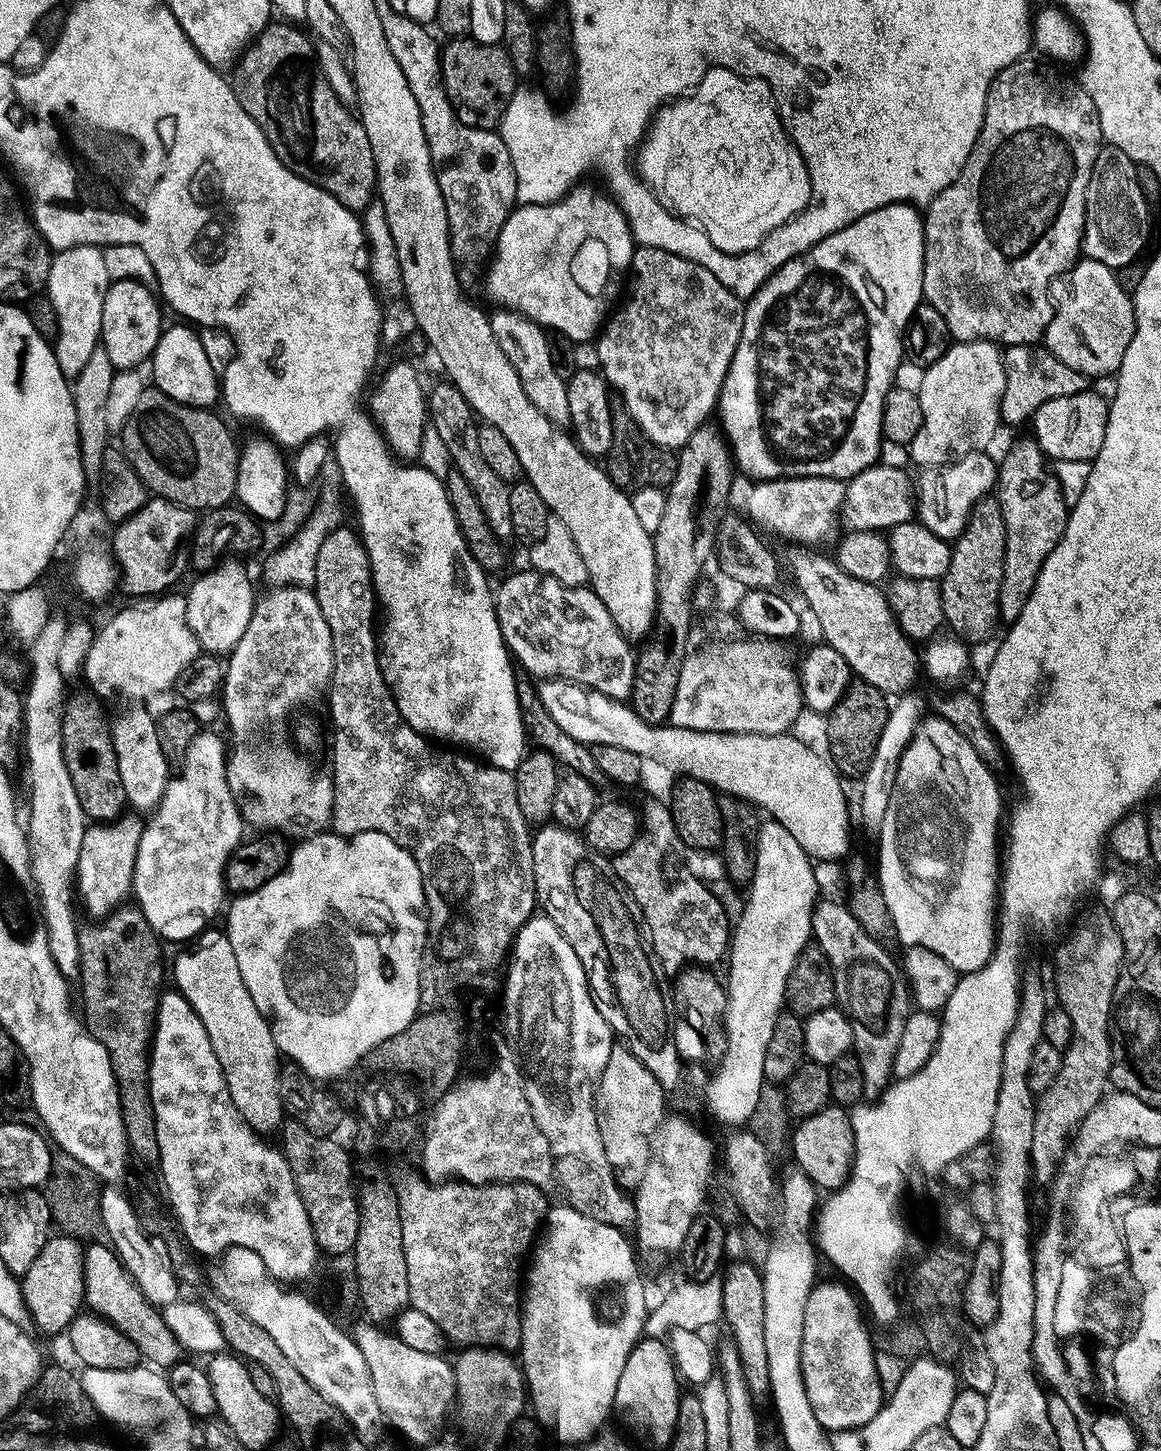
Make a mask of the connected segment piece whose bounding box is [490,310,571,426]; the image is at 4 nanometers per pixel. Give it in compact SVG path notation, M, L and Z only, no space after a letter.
M500 310L497 313L497 316L493 315L490 320L494 338L498 338L502 354L506 354L514 370L518 370L518 378L522 378L522 386L530 402L534 402L534 406L538 406L538 410L542 410L542 414L546 414L546 418L550 418L553 424L567 425L571 418L567 398L568 385L565 377L560 377L560 372L556 369L556 360L552 357L552 344L548 341L549 333L518 312Z

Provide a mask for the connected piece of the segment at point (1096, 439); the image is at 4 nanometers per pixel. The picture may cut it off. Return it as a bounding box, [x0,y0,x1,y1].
[1034,390,1110,462]

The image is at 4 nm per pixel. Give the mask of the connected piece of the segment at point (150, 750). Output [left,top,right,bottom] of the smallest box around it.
[111,712,172,816]

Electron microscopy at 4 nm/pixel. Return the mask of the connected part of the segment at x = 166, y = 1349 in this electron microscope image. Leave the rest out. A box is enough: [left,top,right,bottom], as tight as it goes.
[84,1245,181,1370]

